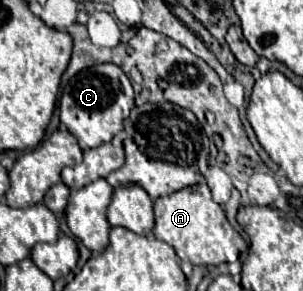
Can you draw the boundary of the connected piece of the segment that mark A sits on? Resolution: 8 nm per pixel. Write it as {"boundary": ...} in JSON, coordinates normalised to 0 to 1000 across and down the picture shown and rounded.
{"boundary":[[[650,629],[551,677],[525,677],[512,691],[505,801],[525,828],[558,835],[604,897],[624,897],[637,911],[769,904],[789,890],[789,869],[815,859],[809,821],[756,773],[729,704],[703,691],[683,629]]]}

